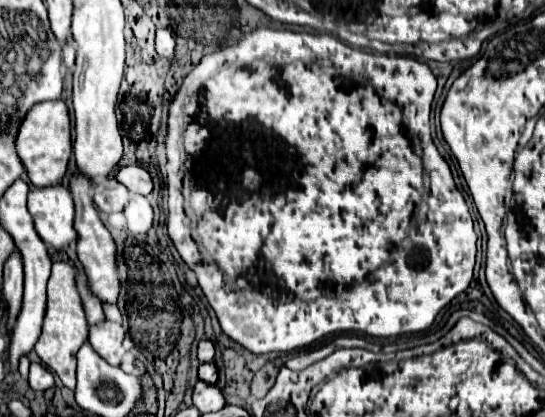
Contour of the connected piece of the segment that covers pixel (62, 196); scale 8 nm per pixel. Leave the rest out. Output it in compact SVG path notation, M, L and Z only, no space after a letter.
M64 186L32 190L28 194L28 210L44 244L52 244L54 250L64 250L78 240L74 230L74 200Z

